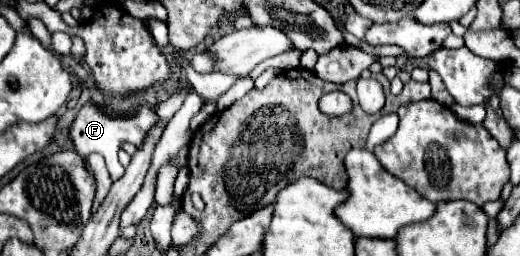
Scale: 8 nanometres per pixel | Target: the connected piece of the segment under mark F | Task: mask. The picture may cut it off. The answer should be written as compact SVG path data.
M88 101L80 107L80 111L76 113L76 119L70 127L70 141L72 141L72 147L76 153L80 153L80 157L88 157L92 151L100 153L104 159L106 159L106 167L110 171L110 177L112 181L118 181L122 175L124 175L124 167L120 165L118 161L118 149L120 149L120 143L122 141L130 141L132 145L140 145L146 131L156 123L156 113L154 109L144 103L138 111L134 111L134 115L130 117L114 117L112 113L108 113L104 109L104 105L100 103L94 103L94 101Z

